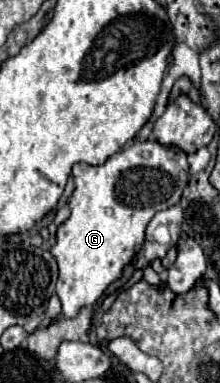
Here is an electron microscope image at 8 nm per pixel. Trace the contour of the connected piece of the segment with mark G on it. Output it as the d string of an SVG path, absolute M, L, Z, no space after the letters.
M157 140L133 142L129 150L117 152L107 158L105 164L75 164L73 166L75 192L69 198L71 216L57 230L57 242L51 248L53 258L59 266L59 278L55 284L55 292L63 304L63 318L75 318L83 306L99 304L105 290L111 282L119 280L123 268L133 260L139 252L139 246L145 238L145 226L149 220L169 206L175 206L181 200L181 194L189 182L189 164L187 154L179 148L165 148Z

